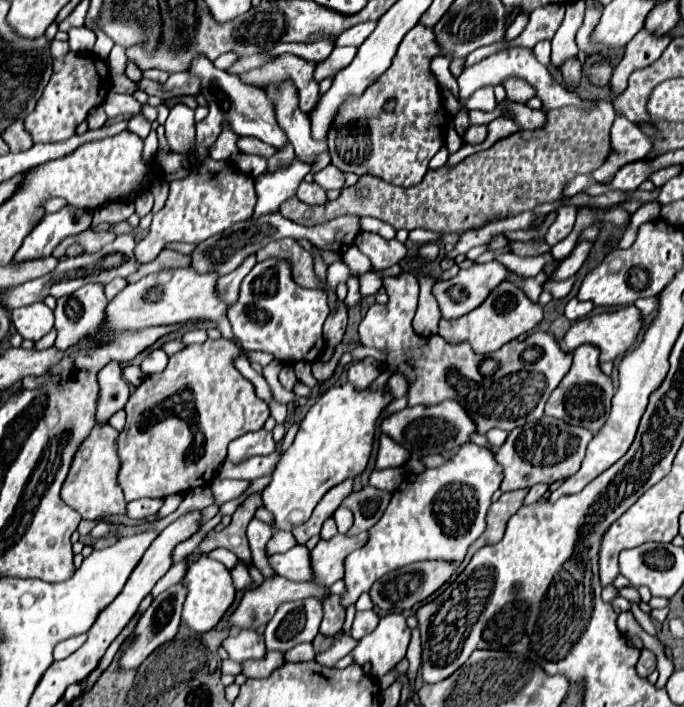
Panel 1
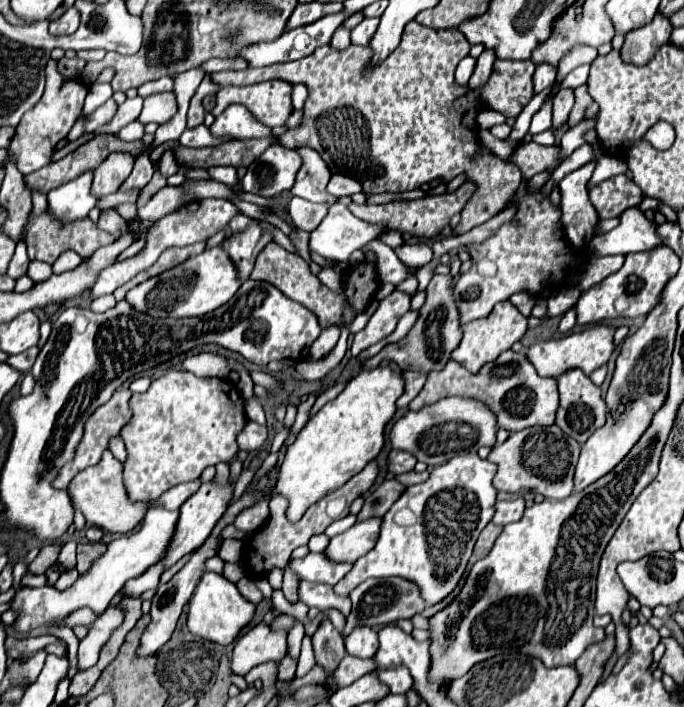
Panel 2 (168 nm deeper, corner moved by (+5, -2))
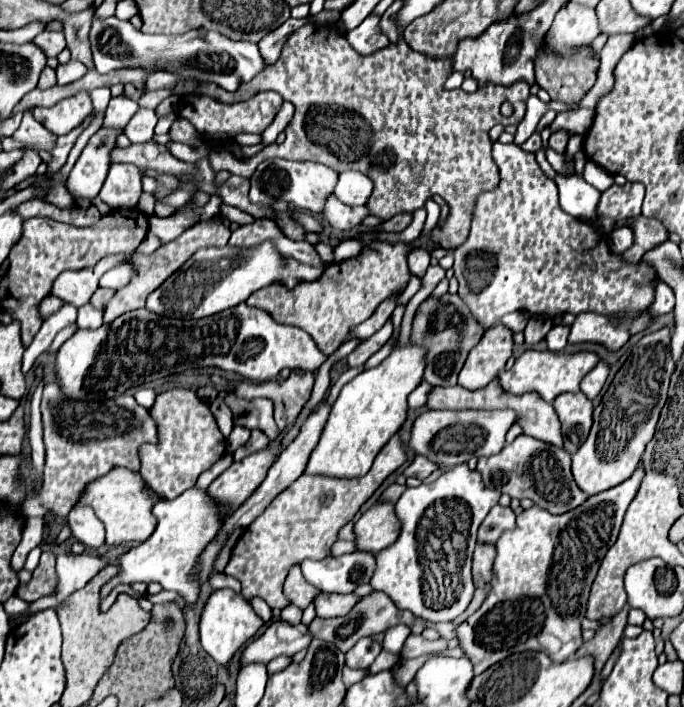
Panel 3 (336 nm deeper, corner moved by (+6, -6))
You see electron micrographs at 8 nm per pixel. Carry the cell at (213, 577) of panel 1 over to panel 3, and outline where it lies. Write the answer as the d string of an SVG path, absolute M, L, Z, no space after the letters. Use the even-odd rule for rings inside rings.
M216 590L210 594L210 598L204 604L202 616L200 616L200 640L202 648L222 666L258 632L262 626L262 618L252 610L246 598L242 594L236 594L232 590Z

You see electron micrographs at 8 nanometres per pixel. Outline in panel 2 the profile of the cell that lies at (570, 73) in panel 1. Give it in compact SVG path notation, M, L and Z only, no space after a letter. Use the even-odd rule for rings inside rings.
M569 88L559 90L553 100L553 128L561 128L567 124L571 106L573 106L573 90Z

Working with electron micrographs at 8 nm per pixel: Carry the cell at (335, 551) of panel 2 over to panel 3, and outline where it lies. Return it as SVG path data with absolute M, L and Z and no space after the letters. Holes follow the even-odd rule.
M374 504L368 512L364 512L354 524L354 536L356 550L360 552L376 554L394 544L398 538L398 518L394 514L394 504Z

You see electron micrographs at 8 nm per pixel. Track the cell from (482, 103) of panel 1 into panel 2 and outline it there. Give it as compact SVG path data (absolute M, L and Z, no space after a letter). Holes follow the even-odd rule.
M487 50L487 52L483 52L479 58L477 58L477 64L475 64L475 70L473 70L473 76L471 76L471 80L469 80L469 86L483 86L487 80L489 80L489 76L491 76L491 66L493 66L493 62L495 62L495 56L491 56L491 50Z

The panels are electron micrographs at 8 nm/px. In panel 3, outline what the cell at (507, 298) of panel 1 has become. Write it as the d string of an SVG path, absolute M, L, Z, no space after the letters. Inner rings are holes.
M496 324L484 332L480 342L470 350L464 368L458 376L458 384L468 390L486 386L512 356L512 330L504 324Z

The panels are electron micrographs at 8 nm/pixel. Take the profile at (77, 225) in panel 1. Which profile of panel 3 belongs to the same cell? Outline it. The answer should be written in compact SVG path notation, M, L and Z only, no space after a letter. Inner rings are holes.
M100 128L82 150L78 162L74 164L66 190L74 198L86 198L92 200L98 196L98 190L102 188L102 182L110 168L110 150L116 146L114 138L120 132L120 128Z

